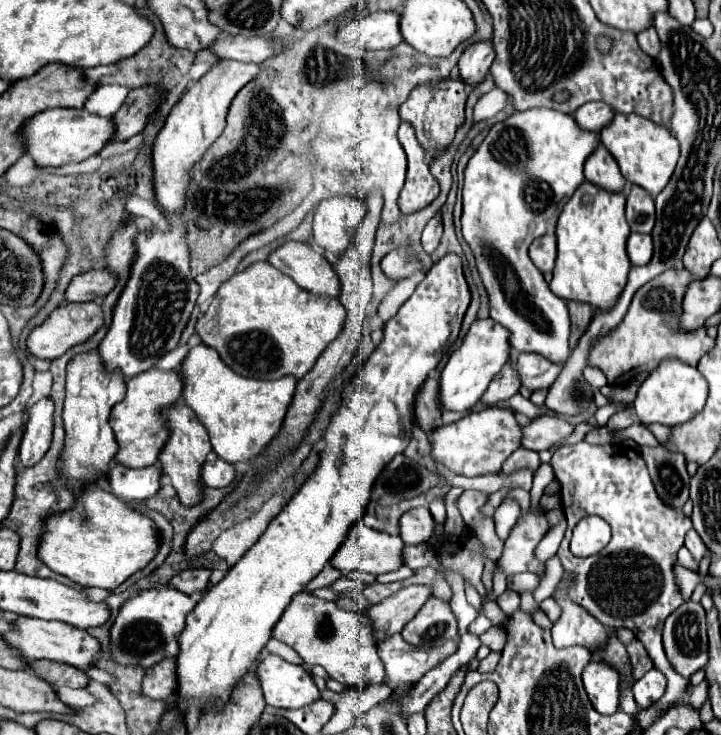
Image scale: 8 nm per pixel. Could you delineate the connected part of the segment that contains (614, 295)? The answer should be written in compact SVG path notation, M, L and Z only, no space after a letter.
M588 181L578 187L564 205L556 223L558 259L554 279L550 281L552 293L560 299L590 303L596 309L610 309L614 305L630 271L630 259L626 255L630 227L626 223L624 207L624 193L610 193Z

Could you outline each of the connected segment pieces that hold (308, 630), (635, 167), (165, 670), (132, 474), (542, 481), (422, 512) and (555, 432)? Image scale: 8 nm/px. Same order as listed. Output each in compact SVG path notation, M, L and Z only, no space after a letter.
M306 591L296 593L284 615L272 629L272 637L290 645L304 661L304 665L322 665L328 675L346 687L364 687L382 683L384 665L372 647L372 629L360 613L344 611L332 601L318 599Z
M618 113L614 115L612 123L604 127L604 131L600 133L600 139L602 139L602 145L618 161L626 181L644 187L652 195L658 195L668 185L668 179L674 173L680 149L678 149L676 137L672 137L672 133L666 127L636 113L630 113L630 115Z
M164 659L152 667L142 681L142 691L150 699L160 699L164 703L174 701L176 695L176 659Z
M116 465L108 473L110 489L122 501L146 501L160 489L160 469L156 465L144 469L128 469Z
M542 463L534 475L534 487L530 491L532 495L532 507L538 507L538 501L542 497L542 491L544 487L554 479L554 471L552 471L552 465L550 463Z
M428 507L410 509L400 517L400 537L408 545L418 545L430 539L434 531L434 519Z
M540 415L522 427L522 447L544 451L572 433L572 425L556 415Z

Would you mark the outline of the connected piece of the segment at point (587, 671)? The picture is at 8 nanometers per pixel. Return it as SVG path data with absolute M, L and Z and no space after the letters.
M592 659L582 671L584 689L598 713L612 715L618 711L618 685L620 675L604 661Z

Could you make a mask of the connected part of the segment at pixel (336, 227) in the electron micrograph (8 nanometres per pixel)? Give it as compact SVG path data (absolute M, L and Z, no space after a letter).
M348 195L324 199L314 209L312 235L316 243L328 253L328 257L338 257L346 251L352 241L360 221L364 219L364 205Z

